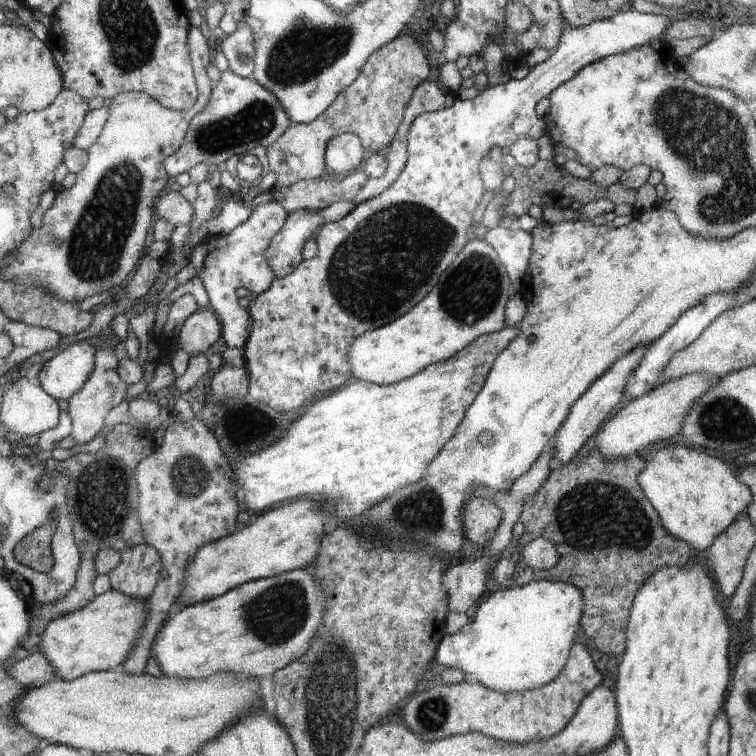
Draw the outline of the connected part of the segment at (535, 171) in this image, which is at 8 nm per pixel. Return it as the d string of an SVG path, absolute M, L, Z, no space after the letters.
M539 160L530 168L522 168L520 165L510 168L504 164L503 171L506 176L514 177L515 187L509 194L509 202L502 212L503 217L507 215L515 216L518 220L521 216L528 215L528 209L532 204L550 208L570 208L572 202L578 202L582 207L588 202L594 202L598 198L610 198L614 204L630 204L634 206L637 201L637 191L626 188L620 181L611 184L610 188L600 186L590 179L582 180L574 178L564 166L558 165L555 161Z

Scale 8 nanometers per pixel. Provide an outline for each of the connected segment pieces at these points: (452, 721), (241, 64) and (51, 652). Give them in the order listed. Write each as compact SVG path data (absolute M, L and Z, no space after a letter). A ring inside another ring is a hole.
M574 643L566 666L551 683L531 691L498 692L471 679L446 685L444 682L428 692L415 695L396 716L416 736L437 741L466 733L482 733L511 743L524 744L557 735L573 719L584 697L602 684L602 675L584 645Z
M243 21L231 35L215 40L214 49L224 53L229 62L230 71L245 79L252 78L252 73L255 69L254 33L246 22Z
M110 590L92 599L92 602L84 608L49 622L41 636L41 652L54 668L57 678L64 681L73 681L88 673L122 669L147 620L146 601L130 598L120 591Z

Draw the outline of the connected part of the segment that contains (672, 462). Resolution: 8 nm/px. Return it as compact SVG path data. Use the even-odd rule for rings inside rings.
M679 442L658 450L649 450L644 460L644 468L637 476L638 486L644 492L648 502L656 509L662 526L673 537L687 542L696 550L707 550L712 546L715 538L718 538L735 521L737 514L747 510L752 500L750 489L737 478L734 465L710 456L698 448Z

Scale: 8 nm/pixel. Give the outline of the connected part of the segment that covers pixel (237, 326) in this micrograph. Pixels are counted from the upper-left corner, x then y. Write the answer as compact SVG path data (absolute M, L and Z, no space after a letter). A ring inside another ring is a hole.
M276 201L252 207L251 215L245 223L237 226L230 234L211 236L200 241L188 255L188 260L197 270L195 276L200 278L208 293L210 308L219 318L221 337L228 347L244 348L253 323L249 309L238 303L236 290L240 286L246 286L257 293L268 290L276 276L266 262L265 252L272 238L282 230L288 215L288 210Z

